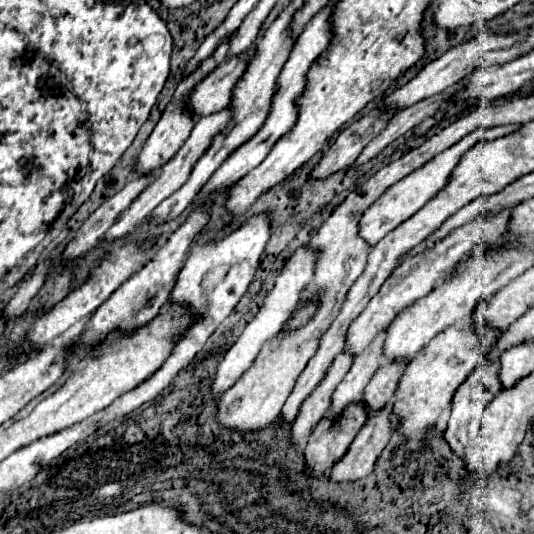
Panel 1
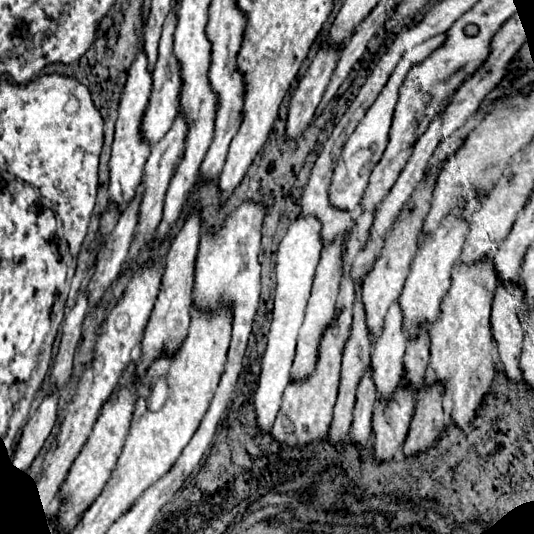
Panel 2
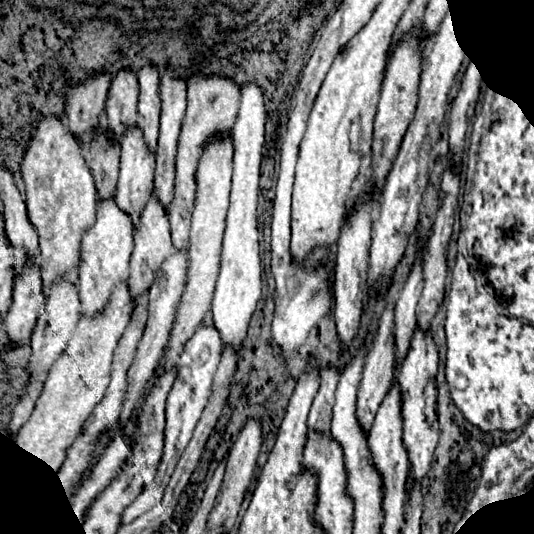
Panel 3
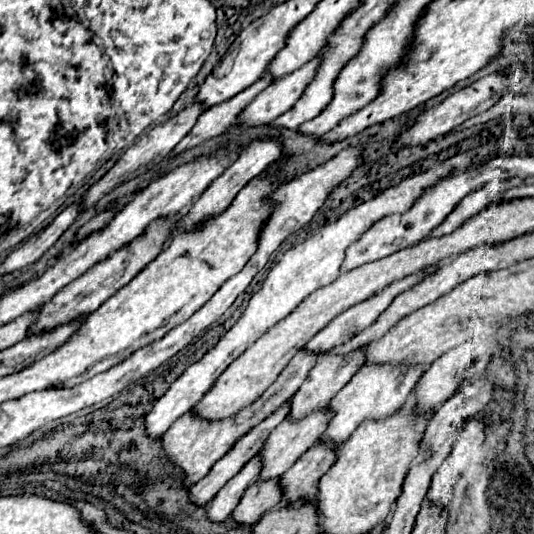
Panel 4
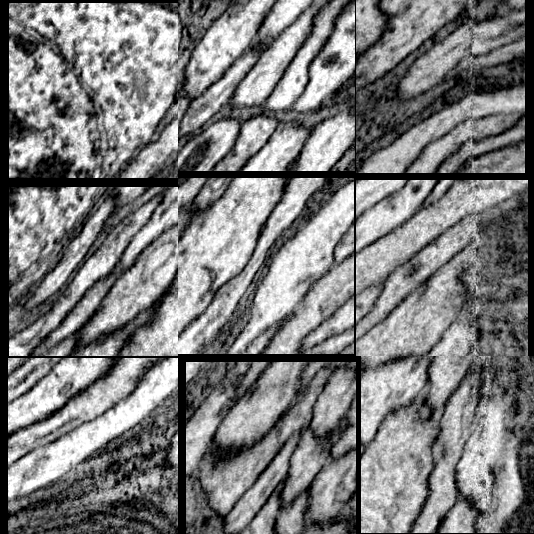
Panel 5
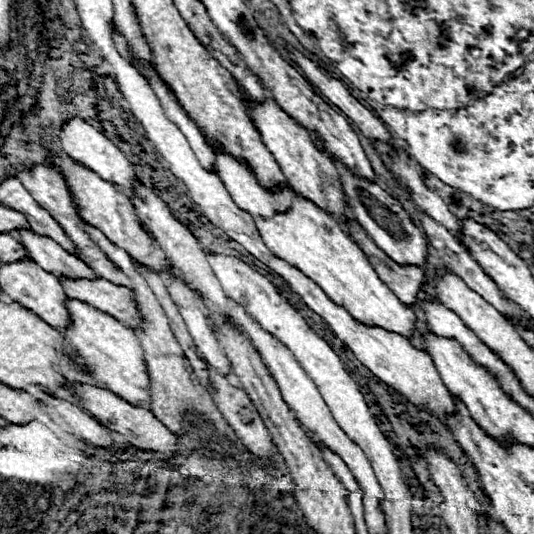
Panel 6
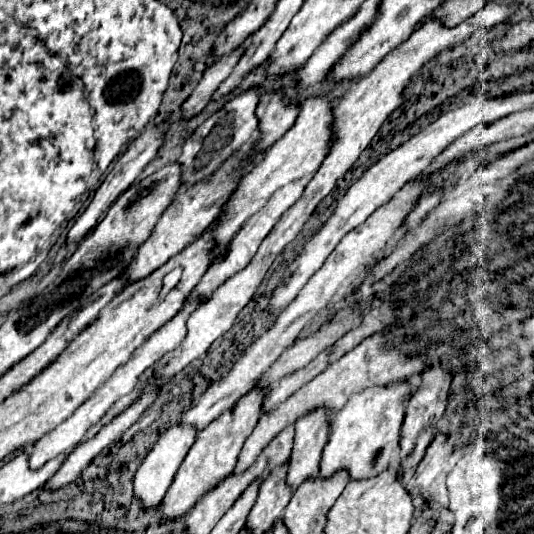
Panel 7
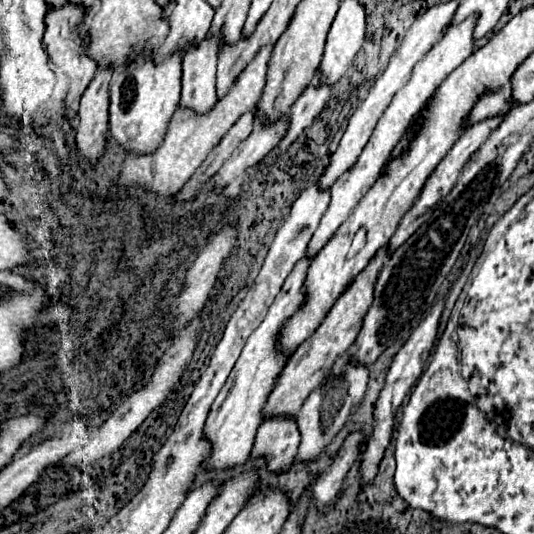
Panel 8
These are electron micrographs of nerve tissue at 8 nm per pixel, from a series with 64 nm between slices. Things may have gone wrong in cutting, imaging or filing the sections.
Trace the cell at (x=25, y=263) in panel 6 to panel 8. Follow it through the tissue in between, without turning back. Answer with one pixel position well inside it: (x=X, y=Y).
(x=191, y=17)

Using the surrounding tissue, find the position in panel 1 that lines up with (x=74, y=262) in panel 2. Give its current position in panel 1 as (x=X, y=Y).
(x=92, y=186)

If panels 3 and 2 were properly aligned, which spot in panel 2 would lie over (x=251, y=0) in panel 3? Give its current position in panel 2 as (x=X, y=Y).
(x=246, y=533)

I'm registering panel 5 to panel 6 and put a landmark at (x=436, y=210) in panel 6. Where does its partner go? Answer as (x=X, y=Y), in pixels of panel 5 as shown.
(x=190, y=99)

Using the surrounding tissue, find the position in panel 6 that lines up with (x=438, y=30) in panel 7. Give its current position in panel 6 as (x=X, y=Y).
(x=482, y=465)

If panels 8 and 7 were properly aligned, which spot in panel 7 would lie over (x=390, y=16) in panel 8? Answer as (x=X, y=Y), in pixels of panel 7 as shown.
(x=103, y=493)

